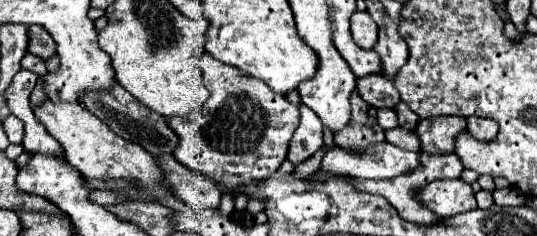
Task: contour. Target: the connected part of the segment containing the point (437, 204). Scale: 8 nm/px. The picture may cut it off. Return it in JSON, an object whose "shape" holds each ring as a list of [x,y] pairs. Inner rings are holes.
{"shape":[[[461,179],[433,181],[419,193],[421,201],[441,217],[453,217],[477,207],[475,193],[469,183]]]}

